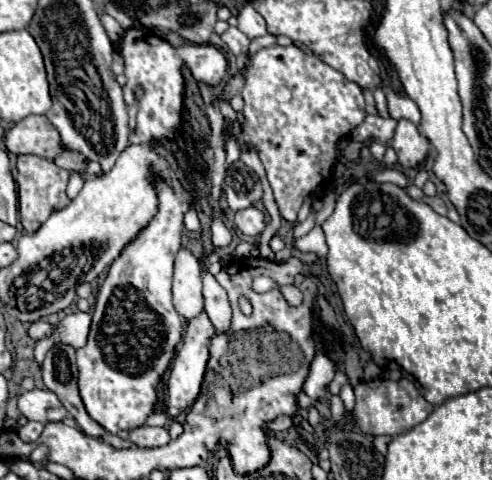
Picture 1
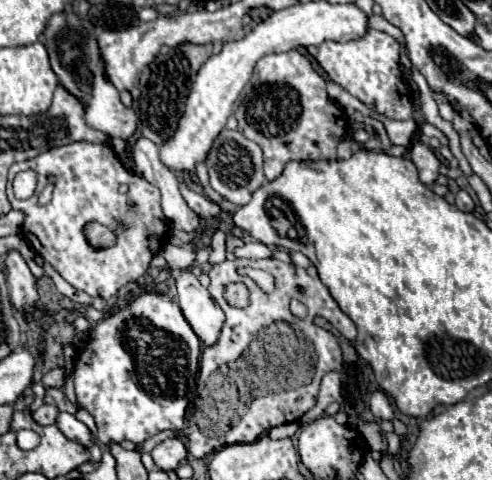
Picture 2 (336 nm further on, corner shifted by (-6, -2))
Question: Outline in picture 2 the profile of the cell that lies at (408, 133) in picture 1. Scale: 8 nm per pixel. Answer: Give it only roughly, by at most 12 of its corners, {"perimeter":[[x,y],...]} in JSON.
{"perimeter":[[422,141],[412,143],[410,159],[420,181],[432,185],[440,175],[440,161]]}

